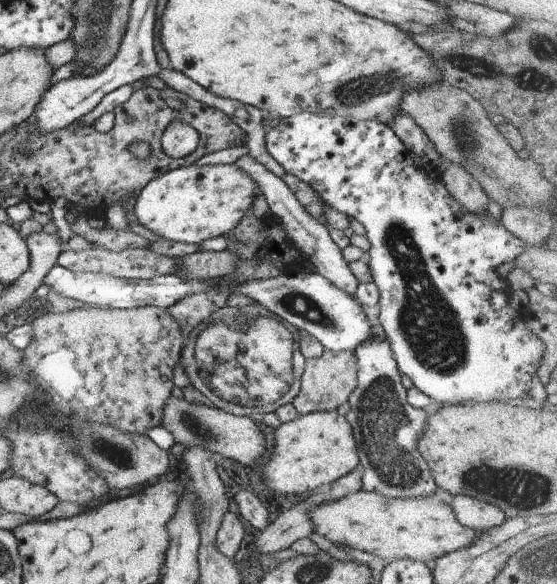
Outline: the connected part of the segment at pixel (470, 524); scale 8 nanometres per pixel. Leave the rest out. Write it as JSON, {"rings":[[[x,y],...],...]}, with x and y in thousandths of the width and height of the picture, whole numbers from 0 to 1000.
{"rings":[[[813,848],[811,872],[819,880],[822,896],[840,906],[871,911],[887,902],[898,902],[908,892],[910,882],[887,863],[855,858],[851,851],[838,848]]]}

